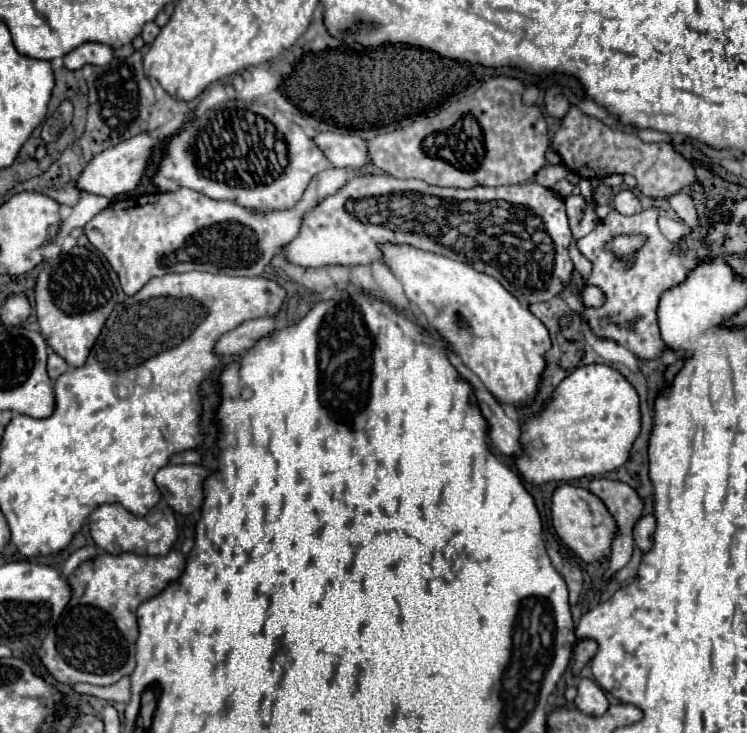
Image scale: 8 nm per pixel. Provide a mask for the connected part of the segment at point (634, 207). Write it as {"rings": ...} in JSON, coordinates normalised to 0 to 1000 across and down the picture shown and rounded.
{"rings":[[[835,258],[835,261],[825,263],[822,274],[819,274],[819,282],[833,293],[851,293],[851,291],[859,288],[859,277],[857,277],[854,266],[843,258]]]}

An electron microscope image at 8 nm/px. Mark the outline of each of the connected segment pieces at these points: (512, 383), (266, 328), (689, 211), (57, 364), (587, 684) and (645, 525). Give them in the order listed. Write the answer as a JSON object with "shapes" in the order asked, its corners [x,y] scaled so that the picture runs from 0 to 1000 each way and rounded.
{"shapes":[[[[511,332],[506,337],[511,342],[514,362],[538,383],[544,408],[554,413],[562,427],[568,427],[573,443],[584,449],[597,468],[602,468],[602,476],[621,492],[621,498],[635,512],[640,512],[640,517],[664,544],[675,550],[707,550],[715,544],[723,525],[723,512],[731,498],[728,484],[739,471],[734,449],[720,432],[715,432],[704,419],[699,419],[693,408],[680,400],[661,378],[637,370],[632,362],[608,356],[586,345],[557,340],[552,334]]],[[[353,432],[353,435],[337,435],[324,441],[308,454],[300,454],[286,479],[292,484],[324,484],[327,479],[337,476],[351,460],[364,457],[369,449],[369,435],[367,432]]],[[[905,263],[894,271],[900,288],[905,291],[914,302],[921,304],[922,310],[937,310],[937,300],[933,296],[928,273],[918,263]]],[[[67,482],[67,484],[64,484],[64,512],[67,512],[67,517],[75,520],[75,517],[78,517],[83,509],[88,509],[88,506],[94,506],[94,498],[91,498],[80,484]]],[[[776,926],[774,948],[771,948],[768,959],[771,959],[771,967],[776,967],[779,973],[784,973],[790,978],[803,978],[814,967],[814,954],[811,954],[809,943],[793,926]]],[[[862,703],[862,705],[851,714],[851,719],[849,719],[849,738],[851,738],[851,744],[859,749],[859,754],[865,754],[865,752],[873,749],[876,722],[878,722],[878,708],[876,708],[876,703]]]]}

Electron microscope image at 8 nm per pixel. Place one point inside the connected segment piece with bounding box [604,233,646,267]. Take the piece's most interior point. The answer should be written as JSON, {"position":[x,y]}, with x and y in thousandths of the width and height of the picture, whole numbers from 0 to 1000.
{"position":[835,337]}

